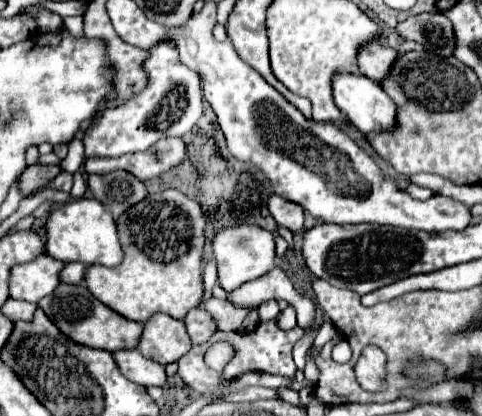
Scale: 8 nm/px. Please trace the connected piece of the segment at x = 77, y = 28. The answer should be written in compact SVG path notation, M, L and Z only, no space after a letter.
M72 16L64 18L64 25L70 34L75 37L83 35L83 16Z

